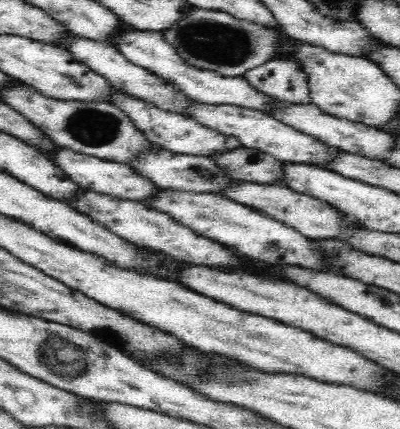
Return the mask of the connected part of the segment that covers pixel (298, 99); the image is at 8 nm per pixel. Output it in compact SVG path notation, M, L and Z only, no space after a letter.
M281 55L271 57L267 63L247 69L243 77L259 92L275 96L291 105L311 105L309 75L299 59Z

